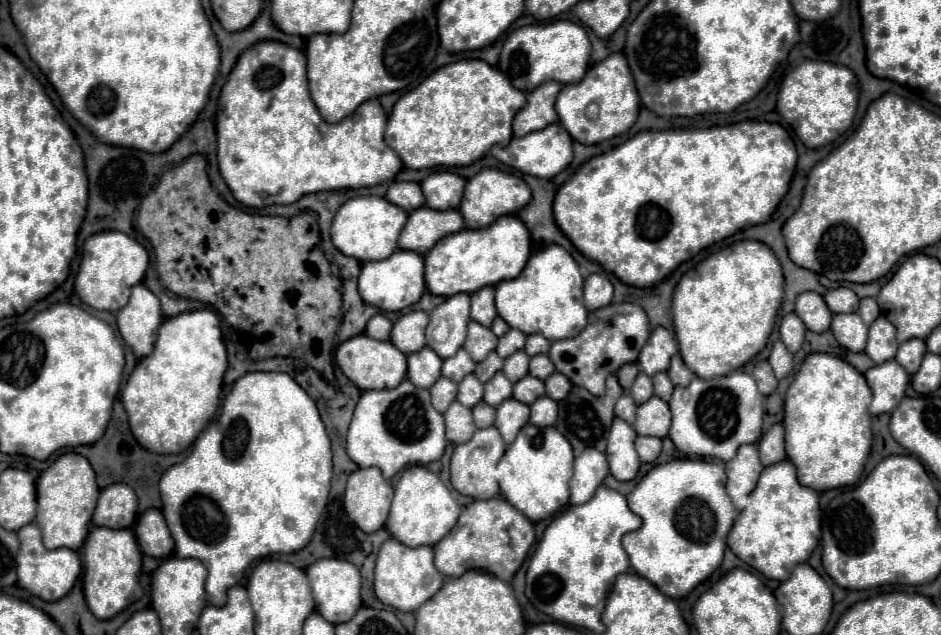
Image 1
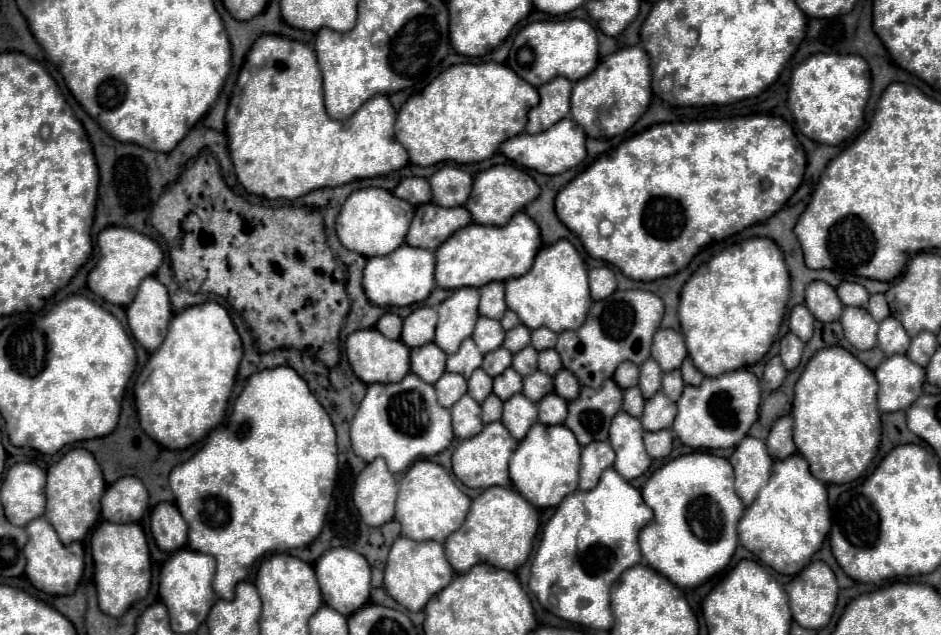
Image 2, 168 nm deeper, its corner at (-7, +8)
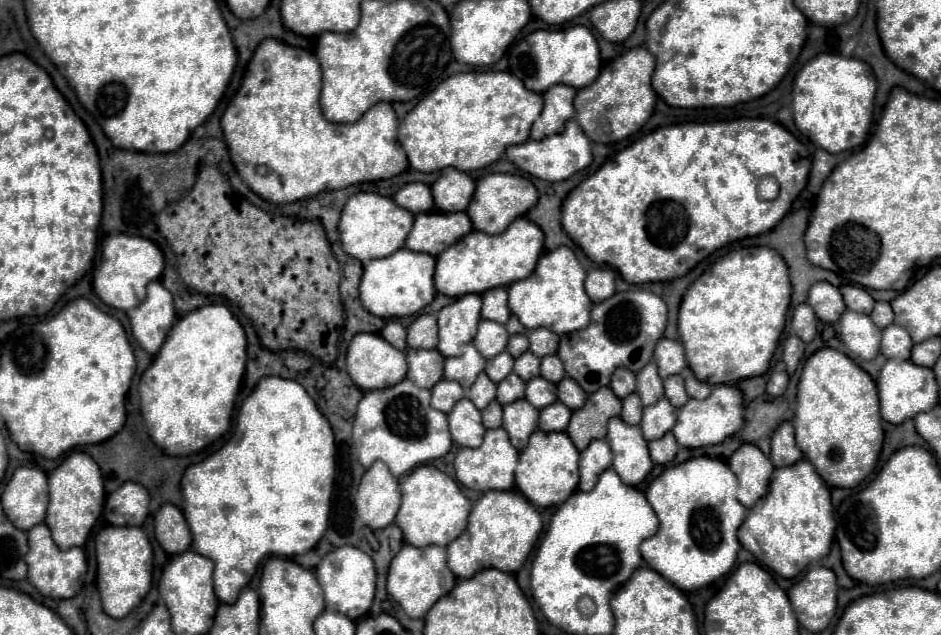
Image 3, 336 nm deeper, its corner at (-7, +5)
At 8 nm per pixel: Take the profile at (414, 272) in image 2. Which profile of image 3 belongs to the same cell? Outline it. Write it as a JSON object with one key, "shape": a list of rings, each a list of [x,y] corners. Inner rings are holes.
{"shape":[[[408,248],[396,250],[396,254],[366,264],[360,282],[362,306],[380,318],[402,318],[412,316],[434,300],[436,288],[432,282],[436,258],[430,254],[416,254]]]}

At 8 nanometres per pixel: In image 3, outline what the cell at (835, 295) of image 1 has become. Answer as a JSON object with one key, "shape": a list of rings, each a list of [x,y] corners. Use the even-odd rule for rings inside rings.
{"shape":[[[846,284],[846,286],[840,288],[840,292],[844,296],[844,302],[846,302],[848,310],[856,310],[856,312],[862,312],[862,314],[870,314],[872,312],[874,298],[868,294],[866,288]]]}

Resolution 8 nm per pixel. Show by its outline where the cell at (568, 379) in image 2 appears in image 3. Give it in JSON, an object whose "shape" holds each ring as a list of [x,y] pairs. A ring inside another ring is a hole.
{"shape":[[[564,378],[560,384],[558,384],[558,400],[564,402],[570,410],[578,410],[584,400],[586,400],[586,394],[584,390],[580,390],[578,382],[572,382],[572,378]]]}

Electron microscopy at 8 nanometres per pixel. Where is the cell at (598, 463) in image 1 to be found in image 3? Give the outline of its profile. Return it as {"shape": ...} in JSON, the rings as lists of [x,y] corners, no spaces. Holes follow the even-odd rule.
{"shape":[[[596,440],[588,444],[588,450],[580,454],[580,484],[578,488],[588,492],[596,486],[598,476],[612,466],[612,452],[606,440]]]}

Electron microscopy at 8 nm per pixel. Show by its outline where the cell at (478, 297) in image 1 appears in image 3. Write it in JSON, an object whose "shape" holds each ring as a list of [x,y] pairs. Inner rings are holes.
{"shape":[[[492,288],[482,294],[482,318],[506,324],[510,318],[506,288]]]}

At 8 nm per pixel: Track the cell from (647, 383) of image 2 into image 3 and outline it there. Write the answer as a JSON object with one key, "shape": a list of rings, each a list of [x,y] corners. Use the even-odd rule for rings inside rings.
{"shape":[[[648,362],[648,366],[644,366],[636,374],[636,394],[640,394],[640,400],[644,406],[656,404],[664,396],[662,378],[658,376],[654,362]]]}

